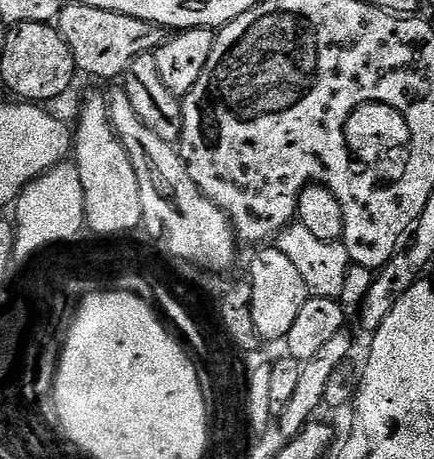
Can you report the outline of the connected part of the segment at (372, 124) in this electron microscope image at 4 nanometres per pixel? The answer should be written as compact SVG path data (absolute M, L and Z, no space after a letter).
M385 104L385 108L371 106L359 110L349 124L349 142L353 146L353 158L357 162L369 164L363 174L381 176L381 186L373 186L373 190L391 190L393 186L397 186L407 174L413 160L413 128L409 124L409 118L395 104Z

